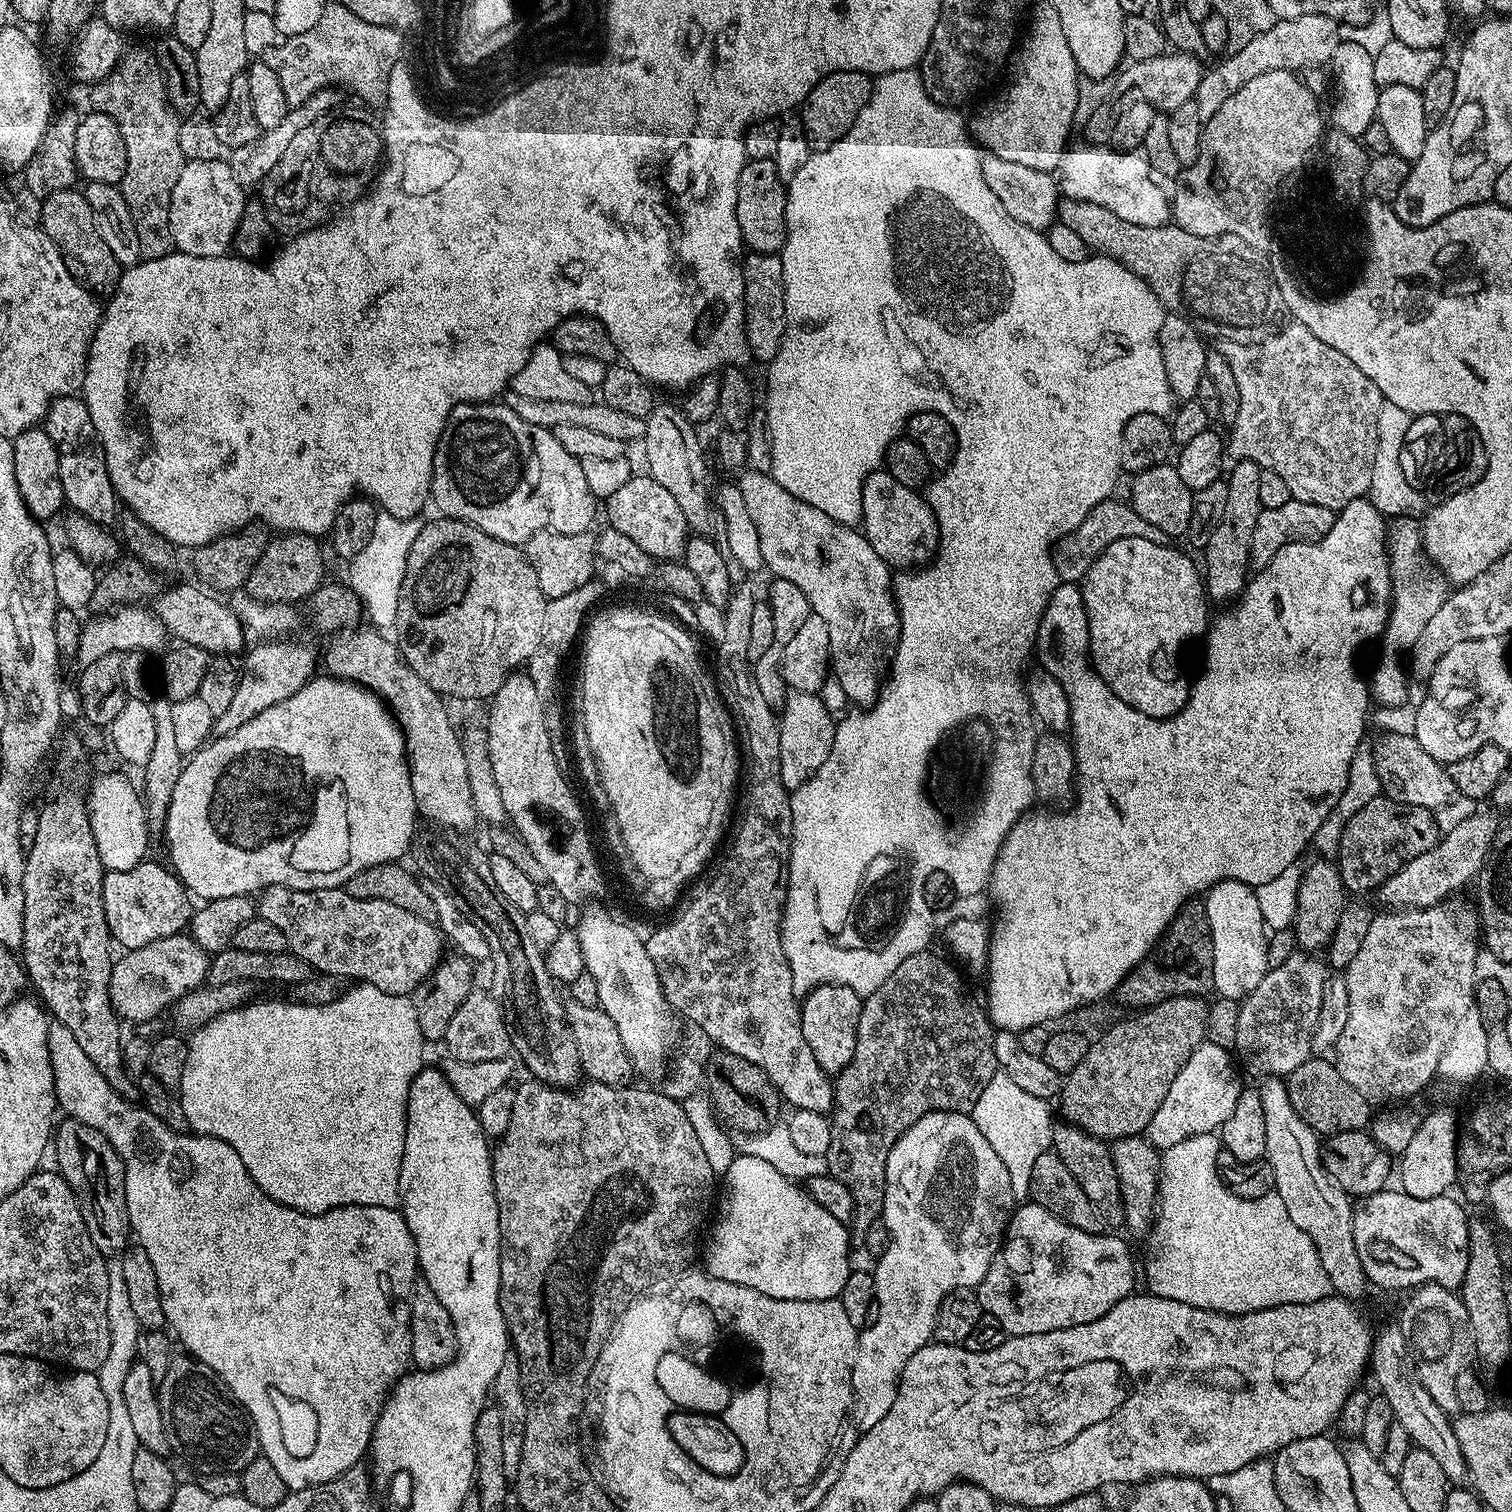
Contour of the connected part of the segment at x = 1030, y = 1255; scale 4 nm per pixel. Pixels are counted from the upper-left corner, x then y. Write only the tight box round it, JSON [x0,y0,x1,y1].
[975,1203,1136,1336]

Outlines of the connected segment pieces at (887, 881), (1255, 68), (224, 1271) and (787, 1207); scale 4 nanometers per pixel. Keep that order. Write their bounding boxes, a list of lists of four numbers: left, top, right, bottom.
[[762,68,1174,998],[1194,14,1342,121],[48,1022,418,1490],[703,1155,850,1300]]

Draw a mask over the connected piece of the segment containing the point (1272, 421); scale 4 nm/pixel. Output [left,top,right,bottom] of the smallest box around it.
[1214,322,1386,510]

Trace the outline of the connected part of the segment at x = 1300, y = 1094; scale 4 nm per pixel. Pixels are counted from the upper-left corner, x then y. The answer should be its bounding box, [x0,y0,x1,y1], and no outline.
[1286,1058,1374,1138]

